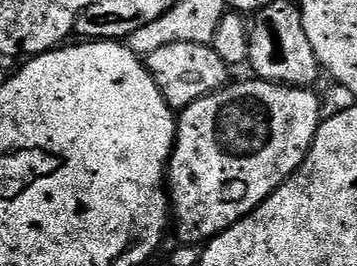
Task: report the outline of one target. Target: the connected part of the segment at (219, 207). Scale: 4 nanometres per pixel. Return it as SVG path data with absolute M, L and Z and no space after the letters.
M250 78L243 79L240 83L228 82L227 86L222 87L219 91L214 91L197 101L193 101L189 106L182 108L178 112L175 124L175 149L172 151L171 161L167 165L165 186L169 192L169 215L173 220L173 231L174 234L175 231L179 234L178 242L180 244L206 244L214 239L216 235L225 233L225 229L237 225L237 221L241 221L249 213L253 213L255 208L261 206L302 165L305 157L311 151L313 141L317 137L319 125L324 118L325 111L319 108L319 99L314 95L314 90L311 87L294 87L286 83L271 83L268 79Z

